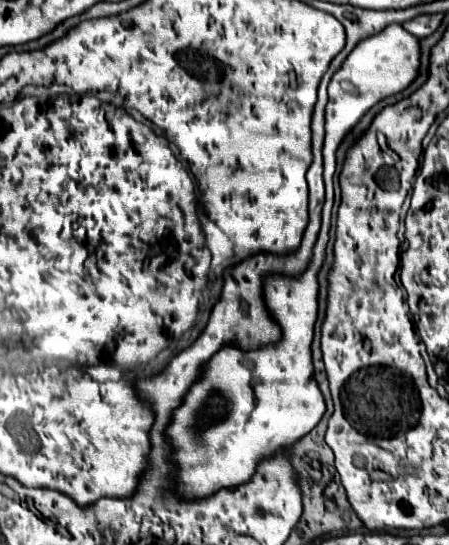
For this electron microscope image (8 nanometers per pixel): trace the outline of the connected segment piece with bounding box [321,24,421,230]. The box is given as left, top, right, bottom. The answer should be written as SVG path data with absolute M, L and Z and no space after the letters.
M391 24L379 34L373 34L361 40L353 52L345 58L341 70L331 78L329 84L329 102L325 108L325 188L327 198L323 206L321 230L331 226L331 208L333 208L333 174L335 174L335 152L345 140L345 136L359 124L359 120L381 100L403 92L417 76L421 66L421 48L419 38L409 34L401 24Z

